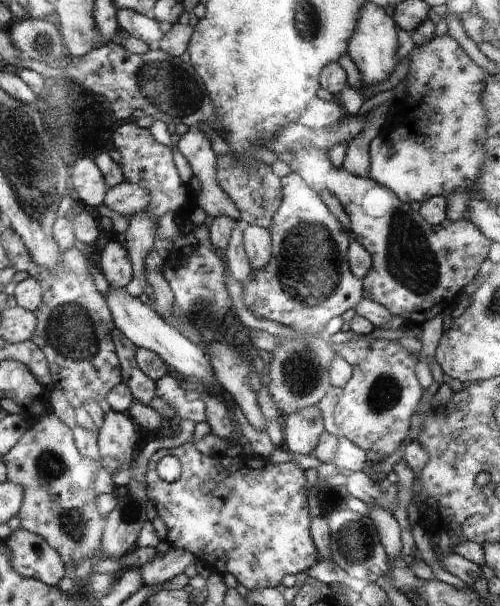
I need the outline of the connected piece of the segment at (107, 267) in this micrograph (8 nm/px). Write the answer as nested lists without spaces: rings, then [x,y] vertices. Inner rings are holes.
[[[120,238],[109,241],[100,251],[99,271],[112,289],[124,289],[132,281],[132,265]]]

